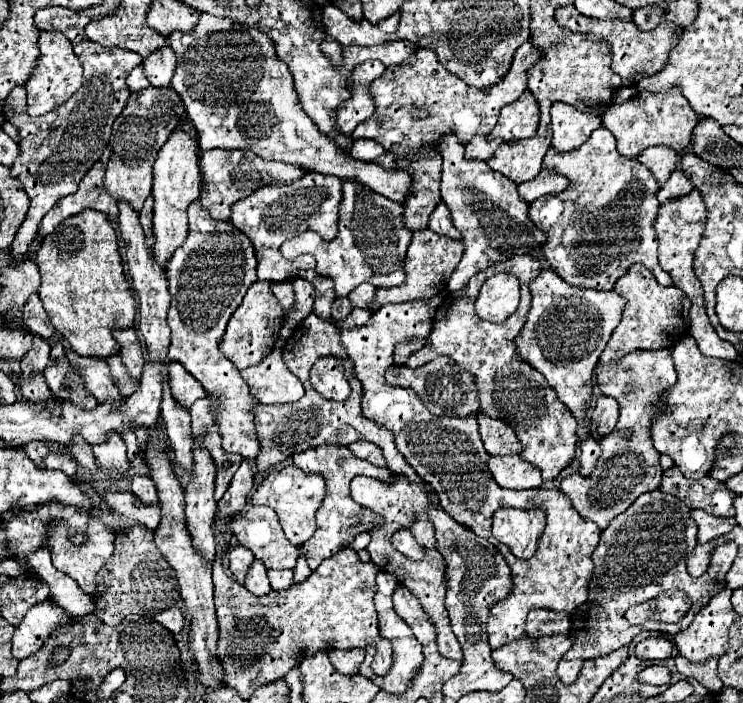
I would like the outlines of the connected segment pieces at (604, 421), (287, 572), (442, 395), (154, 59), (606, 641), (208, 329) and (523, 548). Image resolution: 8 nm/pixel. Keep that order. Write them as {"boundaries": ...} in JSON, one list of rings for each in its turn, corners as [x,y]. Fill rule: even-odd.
{"boundaries":[[[[600,397],[596,401],[596,407],[592,411],[592,423],[598,427],[598,433],[602,437],[612,433],[618,421],[618,413],[620,413],[620,407],[618,403],[614,403],[612,397]]],[[[282,569],[282,571],[268,571],[268,579],[272,583],[272,589],[284,591],[292,585],[292,569]]],[[[438,357],[418,369],[410,369],[406,365],[392,365],[390,369],[386,369],[386,381],[390,385],[396,387],[410,387],[414,389],[424,405],[432,411],[432,415],[454,415],[454,417],[468,417],[472,413],[478,413],[478,389],[474,379],[462,371],[454,361],[450,361],[448,357]]],[[[162,47],[158,51],[154,51],[152,55],[148,55],[142,61],[144,67],[144,75],[146,79],[152,83],[152,87],[168,87],[174,75],[174,67],[176,67],[176,55],[172,51],[172,47]]],[[[660,489],[640,495],[624,513],[620,513],[618,517],[614,517],[610,521],[610,525],[600,535],[600,543],[598,543],[596,551],[592,553],[594,573],[588,583],[588,599],[586,599],[586,603],[582,603],[582,607],[578,607],[578,611],[570,613],[570,623],[572,623],[570,637],[572,637],[574,645],[566,651],[566,655],[558,663],[558,675],[560,675],[562,683],[576,681],[576,677],[582,669],[582,661],[586,661],[590,657],[598,657],[598,655],[608,655],[608,653],[628,645],[640,631],[662,631],[662,633],[676,635],[676,633],[684,631],[694,621],[694,615],[722,589],[722,585],[718,585],[710,579],[696,579],[696,577],[688,575],[686,561],[688,561],[688,555],[694,549],[694,545],[696,545],[696,525],[690,519],[688,505],[682,503],[680,499],[676,499],[674,495],[662,493]],[[672,587],[686,591],[692,599],[692,609],[688,611],[688,615],[680,623],[670,625],[670,623],[660,623],[660,621],[646,621],[644,625],[630,625],[626,621],[624,613],[630,605],[654,599],[654,595],[658,595],[660,591],[672,589]]],[[[194,201],[188,207],[188,219],[190,219],[188,239],[184,241],[184,245],[180,249],[176,249],[176,253],[172,255],[172,259],[166,265],[168,289],[172,295],[172,305],[168,311],[168,325],[172,329],[172,345],[170,345],[168,357],[170,357],[170,361],[182,363],[186,367],[186,371],[192,373],[202,383],[202,387],[206,389],[208,395],[216,395],[216,403],[214,403],[218,407],[216,409],[216,425],[218,425],[218,431],[222,437],[222,449],[228,453],[238,453],[244,459],[254,461],[258,457],[258,437],[254,431],[254,415],[250,411],[254,409],[254,405],[258,401],[250,395],[246,381],[240,377],[240,371],[234,367],[234,363],[230,359],[224,357],[224,353],[218,349],[218,345],[226,331],[226,323],[230,321],[236,307],[242,303],[248,287],[258,281],[258,277],[256,277],[258,261],[256,261],[250,239],[246,235],[242,235],[242,231],[238,231],[234,225],[212,219],[210,213],[204,211],[198,201]]],[[[500,507],[492,517],[492,535],[518,559],[530,559],[538,549],[538,539],[546,527],[546,515],[540,507],[516,509]]]]}

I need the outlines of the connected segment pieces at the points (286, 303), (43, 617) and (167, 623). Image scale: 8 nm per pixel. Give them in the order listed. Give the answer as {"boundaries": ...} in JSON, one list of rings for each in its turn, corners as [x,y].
{"boundaries":[[[[282,281],[282,283],[272,283],[272,293],[276,295],[276,299],[282,303],[284,313],[290,311],[292,303],[294,303],[294,291],[292,291],[292,281]]],[[[50,599],[34,605],[26,613],[20,627],[16,627],[16,633],[12,639],[12,655],[16,659],[30,657],[30,653],[36,653],[44,645],[44,641],[50,635],[54,635],[58,627],[66,629],[72,623],[76,623],[76,619],[70,617],[60,605],[56,605]]],[[[172,607],[172,609],[168,609],[168,611],[162,611],[160,615],[156,615],[154,617],[162,627],[166,627],[170,633],[174,633],[174,635],[178,635],[180,631],[182,631],[182,627],[184,627],[184,615],[182,615],[182,611],[178,609],[178,607]]]]}

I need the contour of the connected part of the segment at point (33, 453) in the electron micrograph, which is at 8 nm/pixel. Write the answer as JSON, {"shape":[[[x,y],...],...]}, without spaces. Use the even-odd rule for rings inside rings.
{"shape":[[[32,441],[32,443],[24,445],[24,451],[26,451],[28,457],[36,463],[38,469],[44,469],[44,465],[42,465],[42,457],[48,455],[48,447],[46,447],[42,441]]]}

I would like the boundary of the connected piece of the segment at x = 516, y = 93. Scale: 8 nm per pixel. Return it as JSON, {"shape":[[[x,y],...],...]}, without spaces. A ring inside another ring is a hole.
{"shape":[[[526,41],[516,49],[508,75],[490,89],[474,89],[446,71],[432,49],[416,49],[404,63],[386,67],[386,71],[370,83],[374,97],[374,115],[354,129],[352,139],[374,139],[386,151],[396,155],[412,155],[420,149],[436,149],[444,133],[456,133],[460,143],[470,143],[476,135],[488,135],[498,123],[500,109],[514,103],[526,91],[526,69],[540,61],[540,53]]]}

